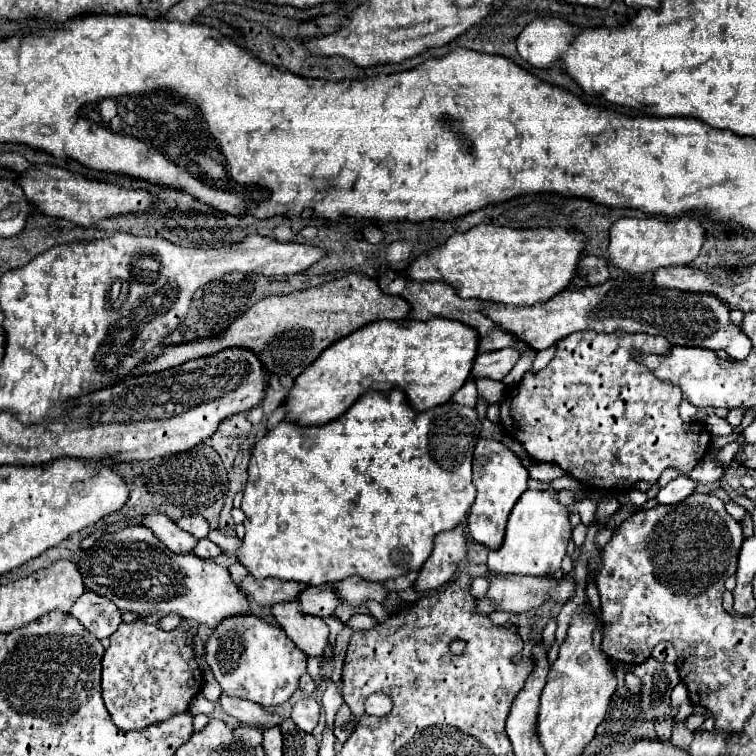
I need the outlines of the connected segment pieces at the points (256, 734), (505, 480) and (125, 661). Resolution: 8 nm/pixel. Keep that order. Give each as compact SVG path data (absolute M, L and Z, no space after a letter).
M241 726L241 728L235 730L235 734L239 736L239 740L251 744L253 748L263 742L263 732L261 732L261 728L257 728L257 726Z
M479 438L475 446L475 456L473 456L473 484L477 488L477 498L467 516L467 528L475 542L491 550L499 550L505 538L505 526L507 526L511 508L527 490L527 478L529 478L527 468L507 446L495 440Z
M145 618L129 624L121 622L105 650L101 680L103 700L117 728L125 732L141 730L189 708L203 684L195 652L189 652L189 643L193 643L197 630L193 620L181 620L181 624L169 632Z

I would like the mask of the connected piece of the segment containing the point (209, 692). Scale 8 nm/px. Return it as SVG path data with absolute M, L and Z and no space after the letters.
M209 668L203 670L203 676L205 676L205 686L203 686L203 694L209 698L209 700L217 700L217 696L221 694L221 688L217 684L217 680L213 678L213 672Z

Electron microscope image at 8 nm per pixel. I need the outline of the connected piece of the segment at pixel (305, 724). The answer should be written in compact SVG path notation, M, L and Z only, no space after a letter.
M305 698L305 700L299 700L295 706L293 706L293 722L305 730L305 732L313 732L313 728L317 726L317 720L319 720L319 704L313 700L313 698Z

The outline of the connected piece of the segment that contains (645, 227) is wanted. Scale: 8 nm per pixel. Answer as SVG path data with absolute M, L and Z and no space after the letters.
M677 216L671 220L661 218L621 218L611 226L609 260L625 272L653 272L661 266L689 264L699 254L705 242L705 228L693 216Z

